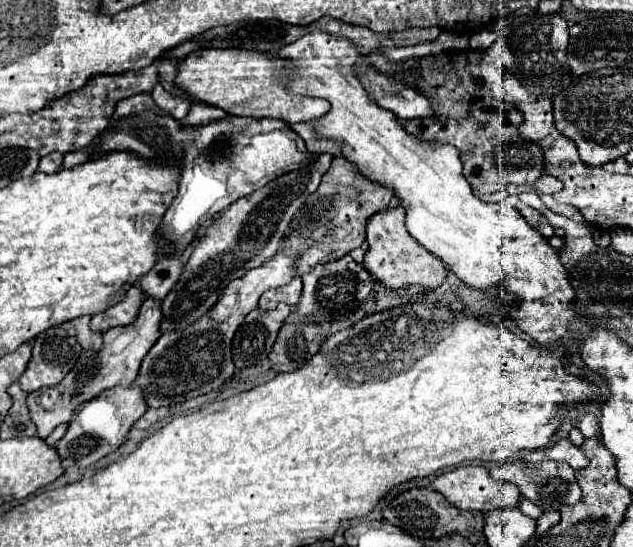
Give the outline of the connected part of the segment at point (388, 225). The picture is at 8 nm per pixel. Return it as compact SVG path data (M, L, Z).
M396 205L394 209L386 209L382 213L376 213L368 221L366 231L368 231L366 241L370 243L370 251L364 257L364 265L374 279L394 289L404 285L414 285L414 283L434 289L444 281L444 275L446 275L444 263L410 237L410 233L404 227L404 209L400 205Z

